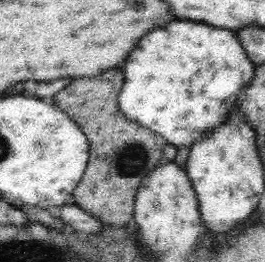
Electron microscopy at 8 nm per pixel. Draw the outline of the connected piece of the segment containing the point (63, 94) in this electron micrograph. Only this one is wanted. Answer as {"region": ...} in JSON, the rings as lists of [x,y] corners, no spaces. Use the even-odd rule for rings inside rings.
{"region":[[[112,69],[96,76],[79,76],[73,78],[70,85],[59,91],[52,99],[55,106],[66,112],[84,132],[90,143],[90,161],[83,176],[74,188],[71,202],[83,209],[88,215],[101,223],[111,226],[124,226],[133,219],[135,197],[141,179],[147,172],[154,169],[154,164],[163,157],[165,139],[158,133],[142,127],[135,121],[128,119],[119,108],[118,96],[122,91],[122,69]]]}

